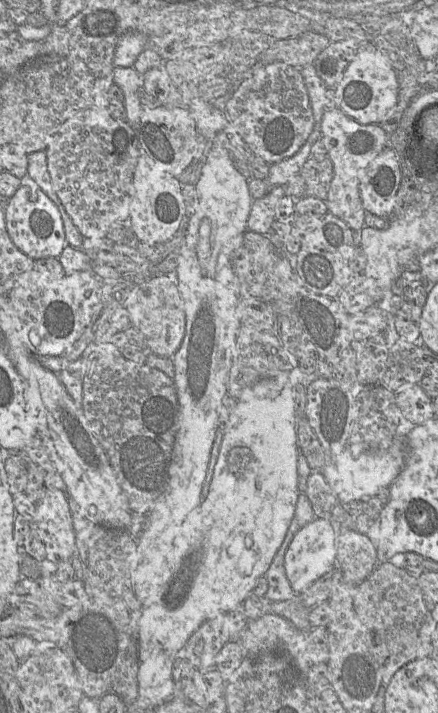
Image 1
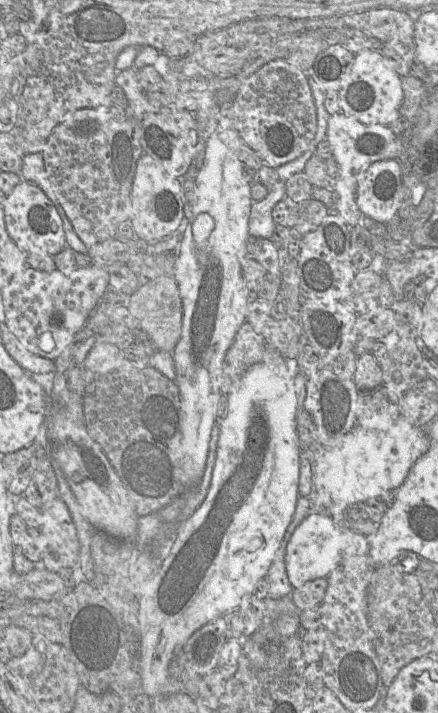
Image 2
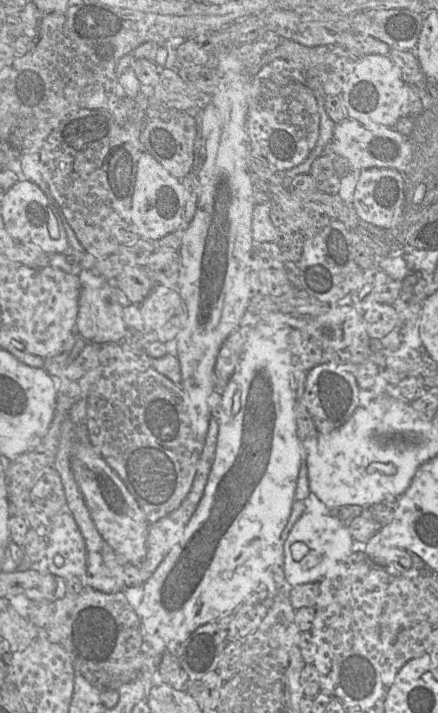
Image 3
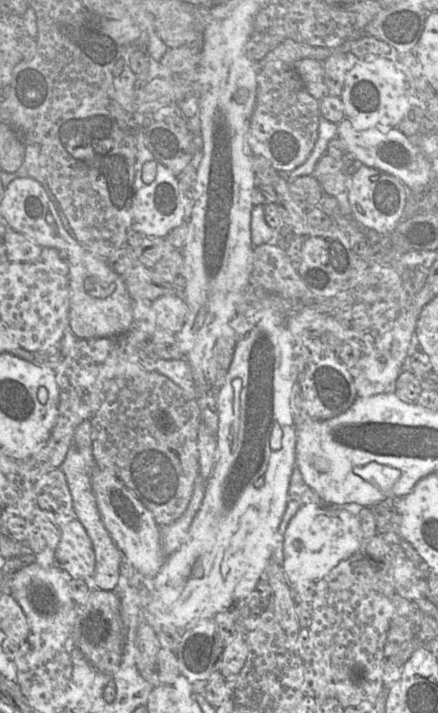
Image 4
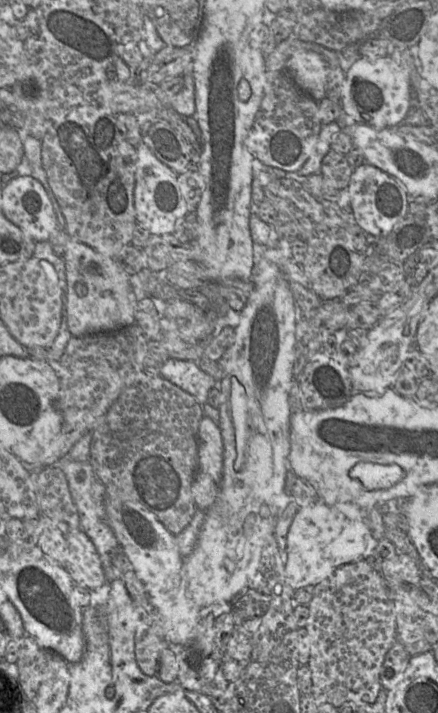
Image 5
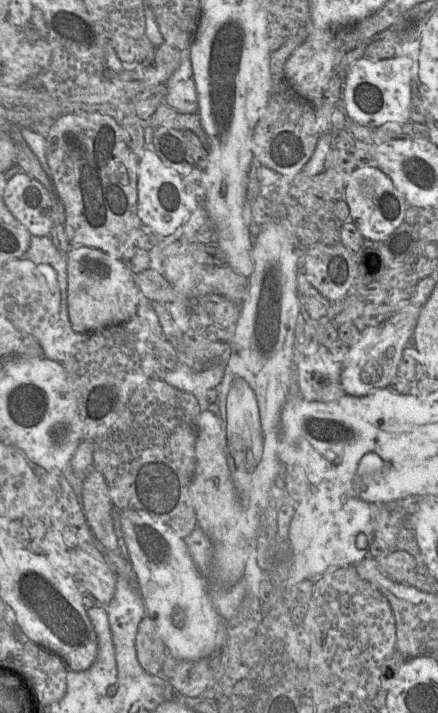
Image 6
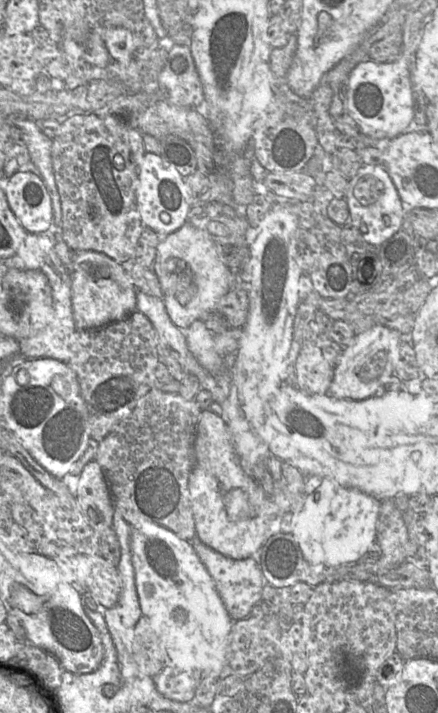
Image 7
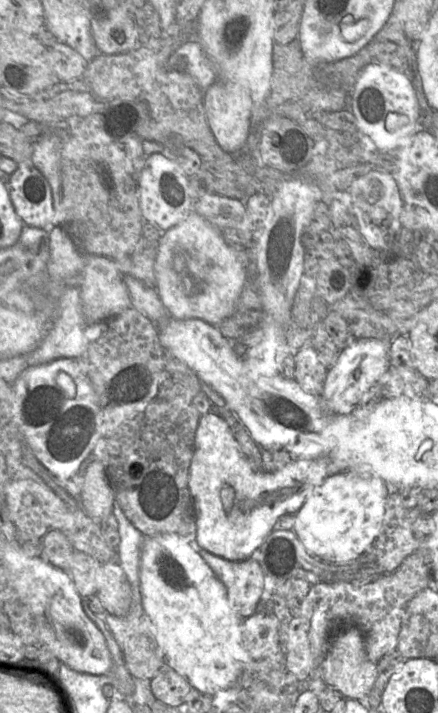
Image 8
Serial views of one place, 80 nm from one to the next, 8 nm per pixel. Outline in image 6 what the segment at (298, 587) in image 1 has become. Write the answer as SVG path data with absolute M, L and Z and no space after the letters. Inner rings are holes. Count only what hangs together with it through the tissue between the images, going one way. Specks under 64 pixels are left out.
M329 481L319 483L310 498L298 502L288 539L292 549L292 566L283 586L283 598L289 609L297 604L296 587L301 581L317 581L337 569L355 565L369 556L374 540L371 504L351 497Z

